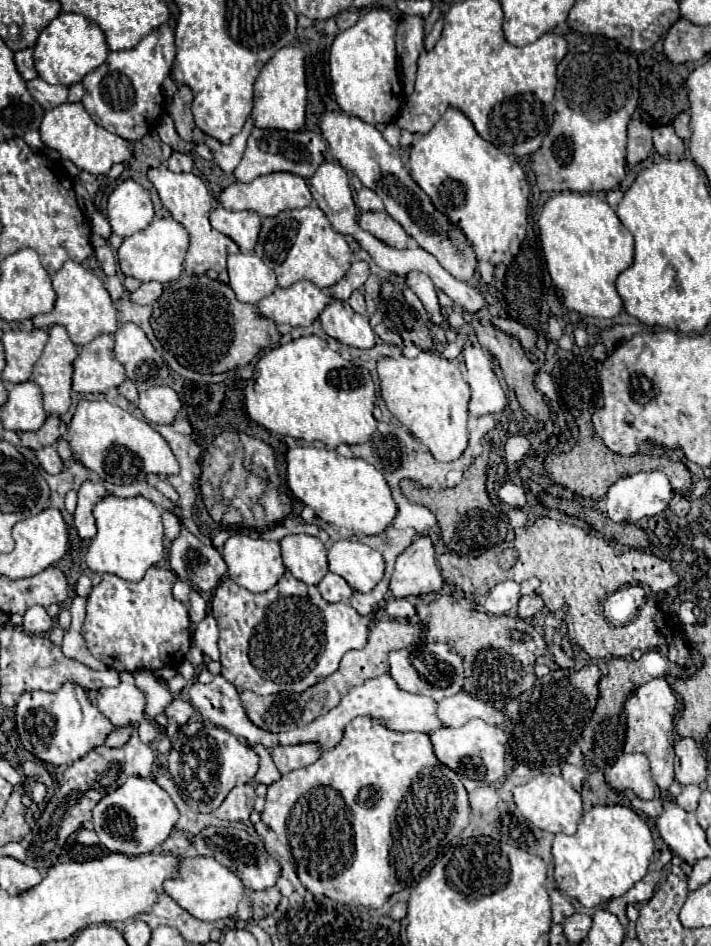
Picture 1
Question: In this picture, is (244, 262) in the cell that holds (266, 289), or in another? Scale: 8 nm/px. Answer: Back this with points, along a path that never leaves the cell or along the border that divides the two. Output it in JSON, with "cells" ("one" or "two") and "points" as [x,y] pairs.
{"cells":"one","points":[[261,280]]}

